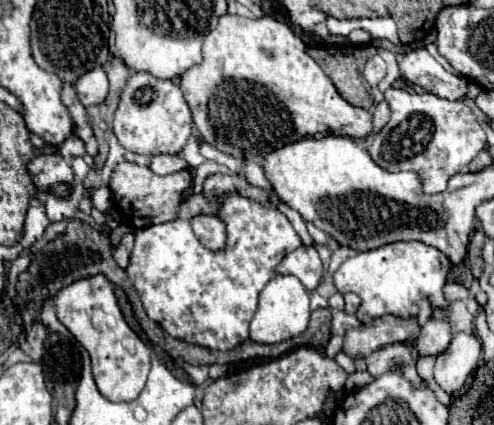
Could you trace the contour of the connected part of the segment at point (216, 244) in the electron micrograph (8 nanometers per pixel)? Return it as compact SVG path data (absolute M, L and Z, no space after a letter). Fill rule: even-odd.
M199 215L193 217L193 231L199 237L199 241L213 251L223 249L225 245L225 229L223 223L217 217L207 217L207 215Z

